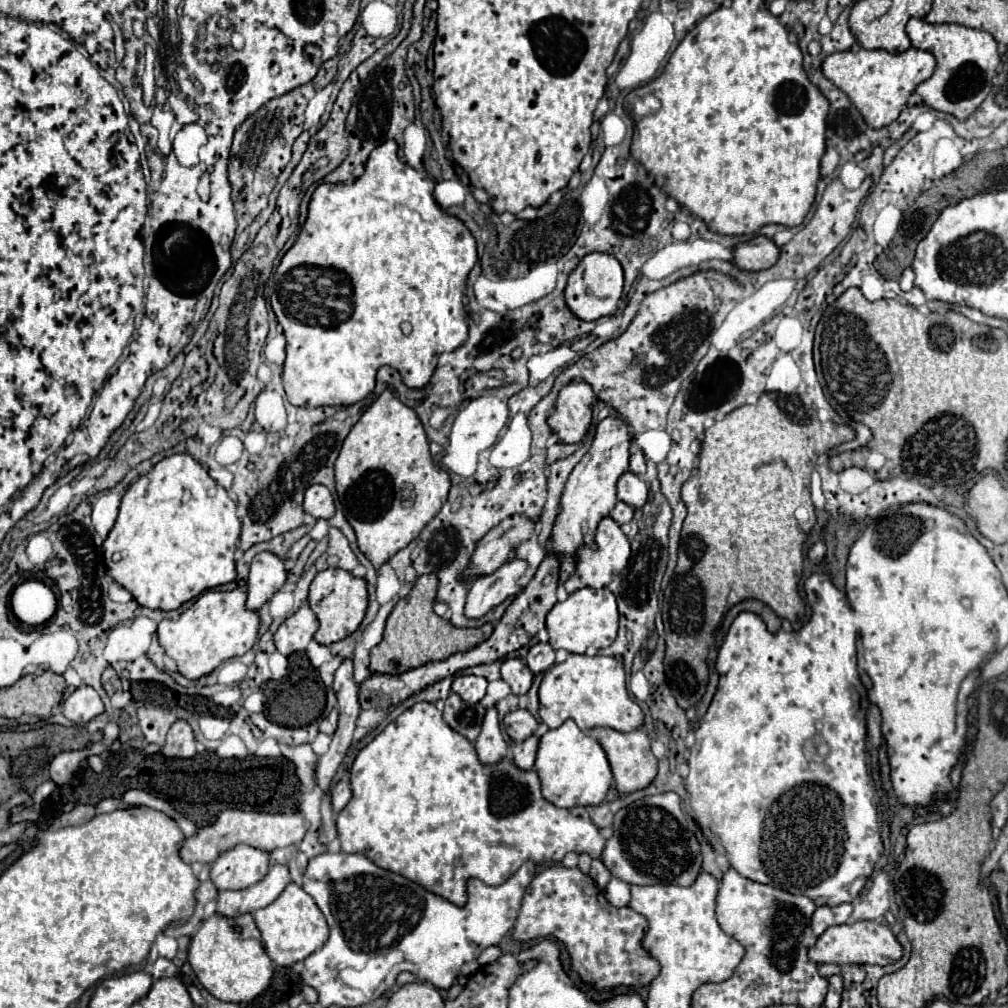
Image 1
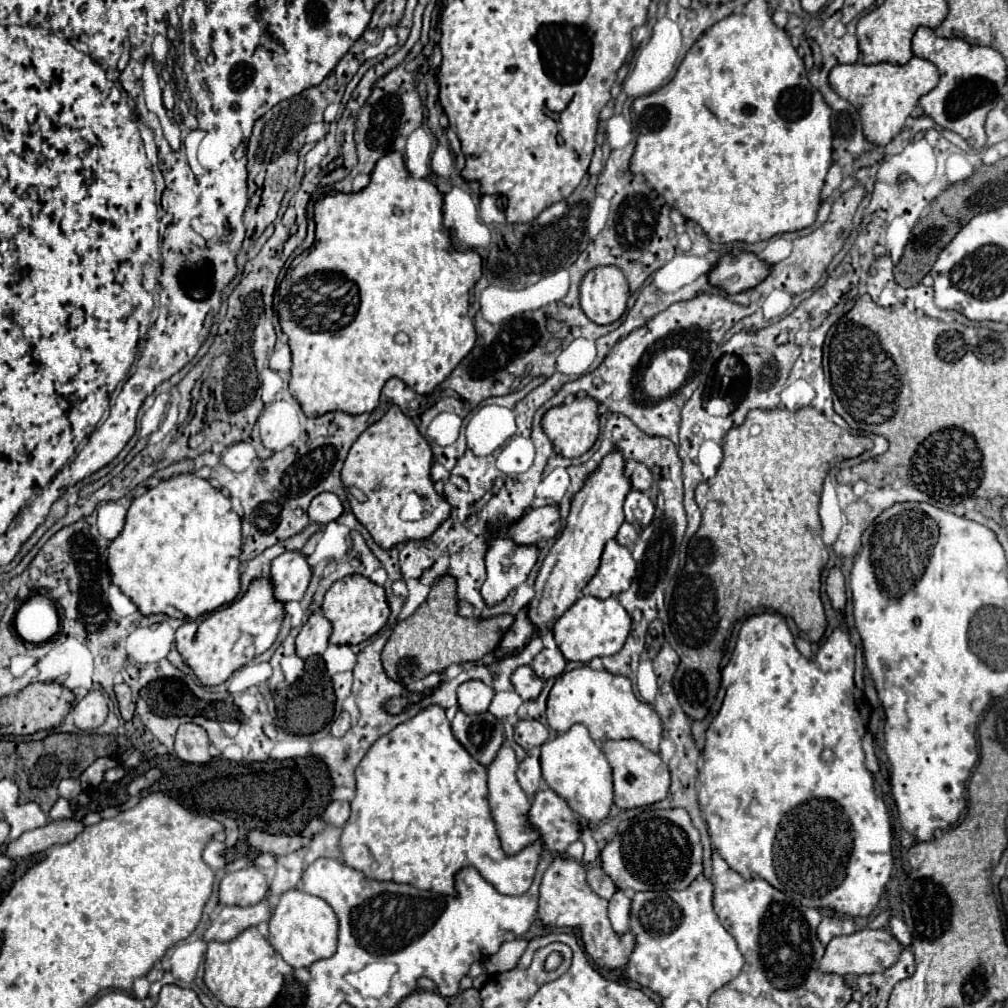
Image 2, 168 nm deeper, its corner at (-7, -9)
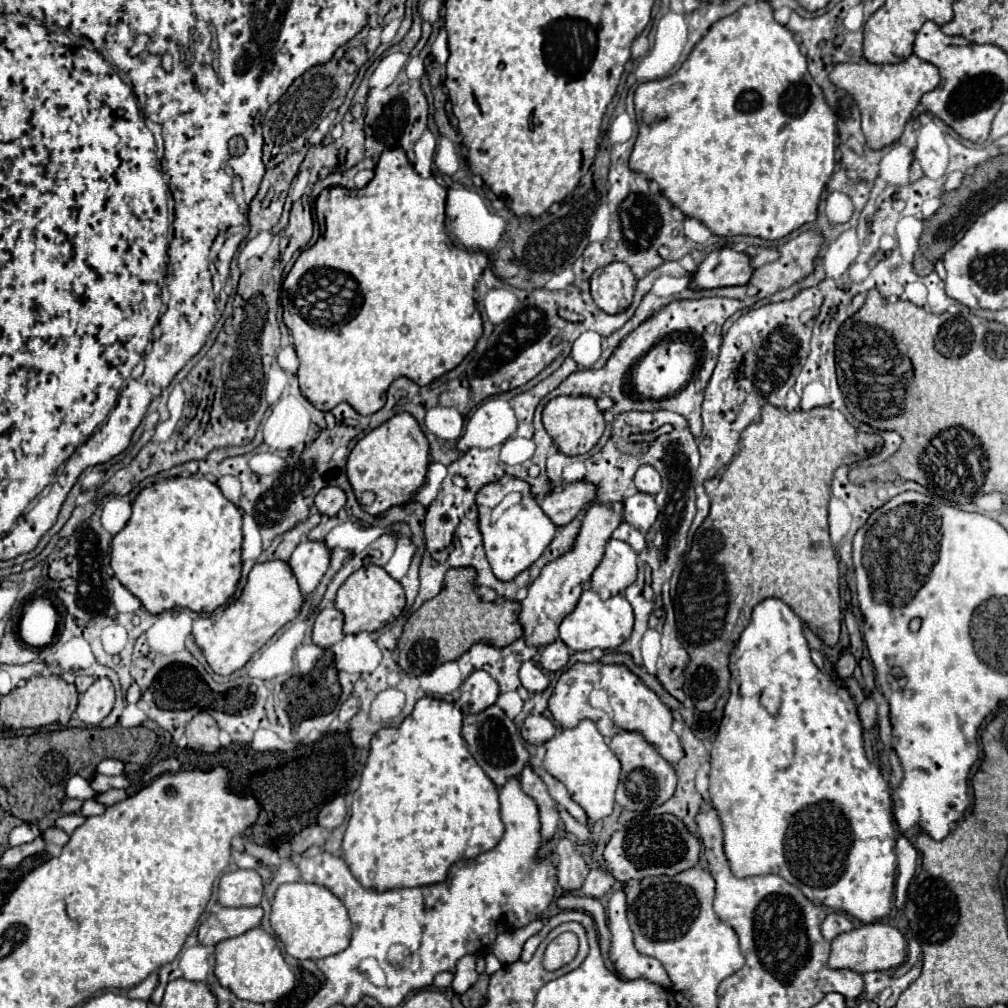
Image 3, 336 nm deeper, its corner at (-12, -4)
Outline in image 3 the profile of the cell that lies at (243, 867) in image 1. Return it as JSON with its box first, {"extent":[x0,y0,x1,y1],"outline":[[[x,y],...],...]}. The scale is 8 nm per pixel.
{"extent":[218,870,264,906],"outline":[[[234,870],[220,878],[218,900],[222,906],[258,906],[264,884],[256,870]]]}

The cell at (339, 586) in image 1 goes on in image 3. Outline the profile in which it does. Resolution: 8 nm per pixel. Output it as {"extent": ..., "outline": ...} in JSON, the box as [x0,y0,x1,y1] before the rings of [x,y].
{"extent":[336,566,404,634],"outline":[[[364,566],[348,576],[348,580],[340,586],[336,594],[336,608],[344,614],[344,634],[358,634],[358,632],[376,632],[388,622],[396,620],[404,608],[404,590],[400,582],[390,578],[384,568],[380,566]]]}

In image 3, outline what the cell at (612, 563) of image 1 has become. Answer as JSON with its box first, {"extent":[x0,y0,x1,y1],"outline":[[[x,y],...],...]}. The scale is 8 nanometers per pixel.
{"extent":[590,540,636,598],"outline":[[[610,540],[602,562],[592,574],[590,588],[600,598],[610,598],[624,592],[632,582],[636,582],[636,552],[622,540]]]}

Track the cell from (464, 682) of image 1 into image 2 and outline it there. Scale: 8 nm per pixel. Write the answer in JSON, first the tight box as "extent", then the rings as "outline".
{"extent":[457,681,495,715],"outline":[[[465,681],[457,689],[457,701],[461,711],[467,711],[467,715],[485,713],[493,699],[493,693],[495,691],[483,681]]]}

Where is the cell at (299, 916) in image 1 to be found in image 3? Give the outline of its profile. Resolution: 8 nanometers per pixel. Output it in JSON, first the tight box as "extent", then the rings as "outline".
{"extent":[270,882,352,960],"outline":[[[308,882],[282,884],[272,902],[270,924],[286,952],[298,960],[318,960],[342,952],[350,944],[352,924],[344,904],[324,886]]]}

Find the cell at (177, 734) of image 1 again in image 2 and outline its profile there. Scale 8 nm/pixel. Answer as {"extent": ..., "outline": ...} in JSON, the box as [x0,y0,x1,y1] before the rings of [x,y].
{"extent":[175,723,211,765],"outline":[[[185,723],[175,737],[175,753],[181,761],[203,765],[211,759],[207,731],[197,723]]]}

